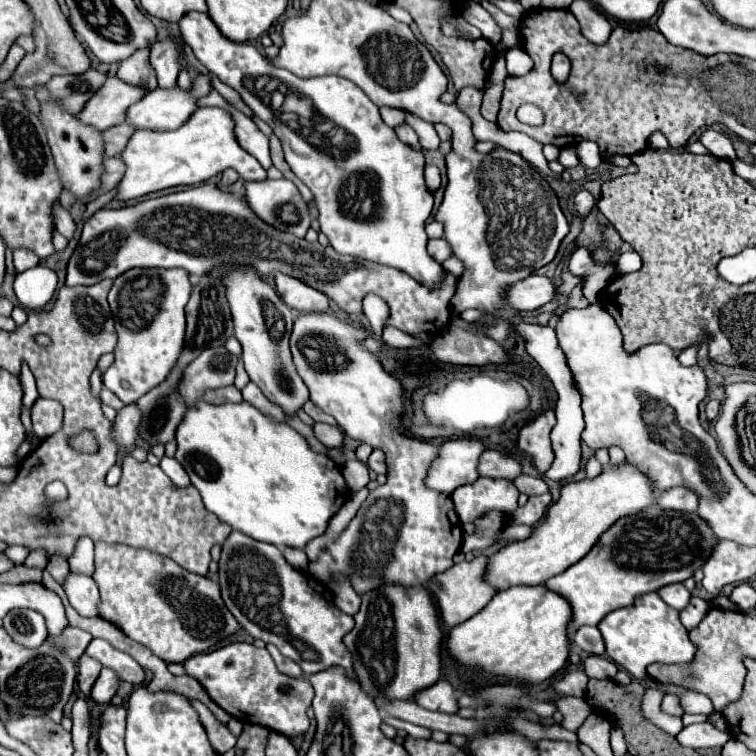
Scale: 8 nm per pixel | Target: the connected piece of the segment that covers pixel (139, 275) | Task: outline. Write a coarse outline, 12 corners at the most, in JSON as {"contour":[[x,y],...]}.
{"contour":[[133,268],[109,306],[103,384],[125,404],[159,386],[185,342],[189,274]]}

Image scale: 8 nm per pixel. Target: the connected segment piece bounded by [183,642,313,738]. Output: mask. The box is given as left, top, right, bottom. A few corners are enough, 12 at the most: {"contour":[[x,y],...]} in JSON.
{"contour":[[235,642],[183,666],[239,722],[307,732],[313,686]]}

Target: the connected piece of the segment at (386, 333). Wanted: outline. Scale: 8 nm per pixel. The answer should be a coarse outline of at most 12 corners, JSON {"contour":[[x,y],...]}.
{"contour":[[383,328],[383,340],[393,348],[423,344],[421,340],[393,328]]}

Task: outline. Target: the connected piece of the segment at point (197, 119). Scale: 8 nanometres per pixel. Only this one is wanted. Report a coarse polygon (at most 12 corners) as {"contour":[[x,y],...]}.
{"contour":[[227,110],[177,130],[137,130],[115,198],[201,184],[227,168],[267,172],[237,144]]}

